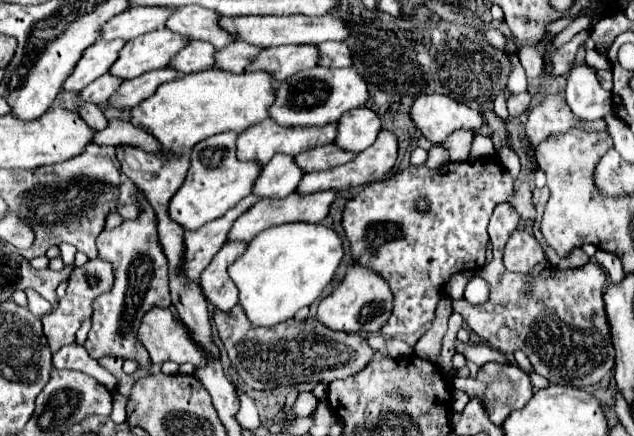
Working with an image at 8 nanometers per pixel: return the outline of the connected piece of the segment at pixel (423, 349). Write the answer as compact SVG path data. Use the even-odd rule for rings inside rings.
M445 296L443 304L439 304L437 308L437 316L435 322L431 324L431 328L419 338L419 342L415 344L415 356L423 358L423 360L431 360L437 362L439 352L441 352L441 340L447 332L447 318L451 316L451 298Z

